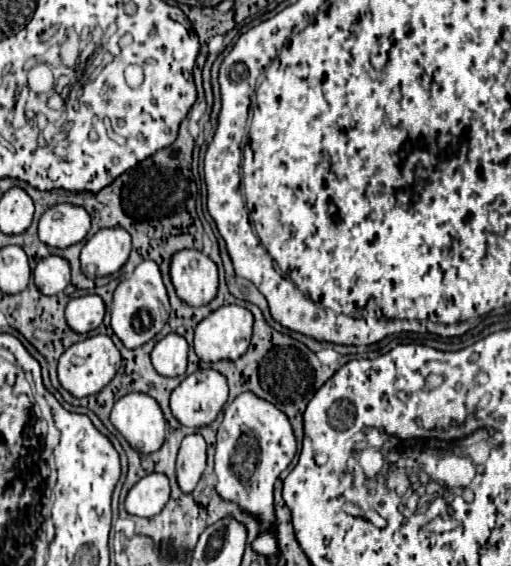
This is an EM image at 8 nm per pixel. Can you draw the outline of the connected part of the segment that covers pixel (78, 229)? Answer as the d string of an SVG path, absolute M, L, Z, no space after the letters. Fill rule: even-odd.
M57 204L39 220L39 240L51 248L69 248L81 242L91 228L85 208L73 204Z

